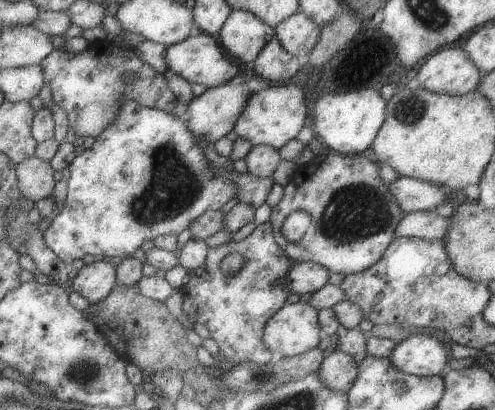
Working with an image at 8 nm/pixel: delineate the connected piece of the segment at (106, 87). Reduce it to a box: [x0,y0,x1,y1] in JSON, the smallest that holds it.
[39,40,177,138]

